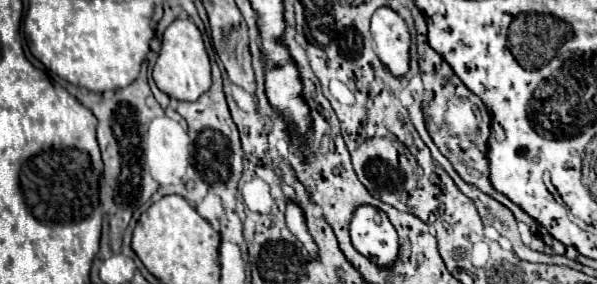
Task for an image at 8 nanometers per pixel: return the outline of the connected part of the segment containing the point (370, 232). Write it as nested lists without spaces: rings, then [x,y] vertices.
[[[371,204],[355,208],[351,218],[351,240],[363,256],[369,256],[379,266],[389,268],[389,264],[397,260],[397,232],[387,214]]]

